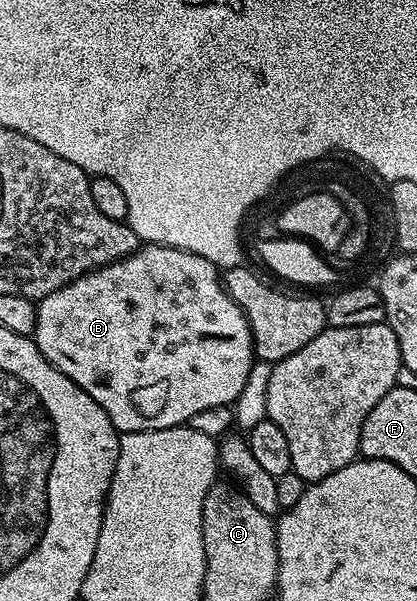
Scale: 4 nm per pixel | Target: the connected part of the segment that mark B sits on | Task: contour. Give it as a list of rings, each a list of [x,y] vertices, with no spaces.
[[[159,243],[139,246],[137,251],[117,259],[115,263],[98,267],[94,271],[89,271],[87,275],[80,276],[76,281],[65,283],[60,289],[37,300],[37,304],[38,316],[32,338],[40,349],[40,353],[44,353],[47,361],[56,365],[56,369],[60,369],[64,377],[76,381],[76,385],[80,385],[80,389],[84,389],[84,393],[88,393],[88,397],[92,397],[92,401],[96,401],[96,405],[100,405],[100,409],[108,413],[112,425],[120,433],[172,429],[189,424],[190,419],[196,417],[196,413],[209,407],[230,407],[234,403],[237,404],[240,400],[240,391],[248,380],[249,370],[252,369],[256,360],[254,342],[246,314],[227,293],[219,267],[212,261],[184,249],[165,247]]]

